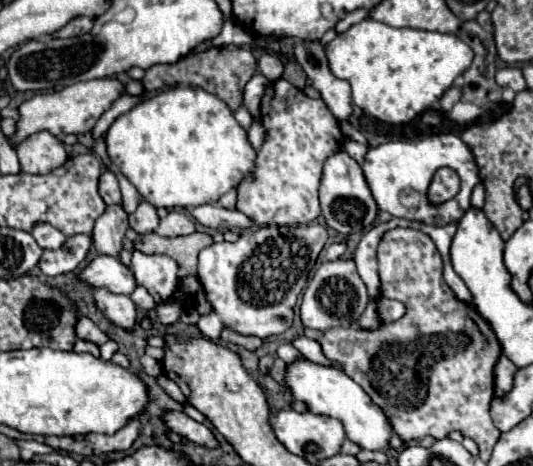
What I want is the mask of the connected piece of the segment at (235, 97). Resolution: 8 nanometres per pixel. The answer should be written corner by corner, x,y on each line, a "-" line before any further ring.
212,47
206,49
202,53
194,53
178,63
172,65
154,65
146,71
144,75
144,91
154,93
160,91
164,87
172,87
172,85
194,85
194,87
202,87
208,93
216,95
218,99
222,99
232,113
236,113
236,109
242,105
242,91
244,85
248,83
248,79
256,73
256,59
248,49
236,47
236,49
226,49
226,47

